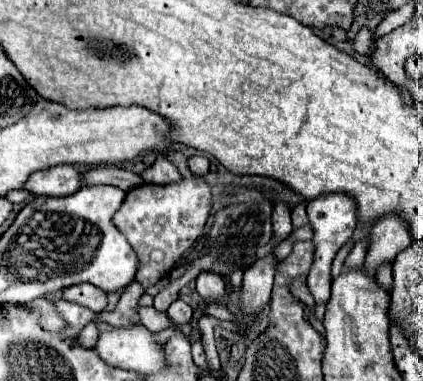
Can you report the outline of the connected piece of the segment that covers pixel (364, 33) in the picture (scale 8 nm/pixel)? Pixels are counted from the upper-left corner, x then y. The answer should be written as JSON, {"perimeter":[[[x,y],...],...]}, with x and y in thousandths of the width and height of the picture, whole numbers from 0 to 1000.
{"perimeter":[[[858,73],[858,79],[844,89],[844,105],[839,105],[839,131],[844,131],[844,142],[858,147],[858,152],[868,152],[868,147],[877,142],[877,131],[882,131],[882,110],[887,110],[882,89],[877,89],[868,73]]]}

